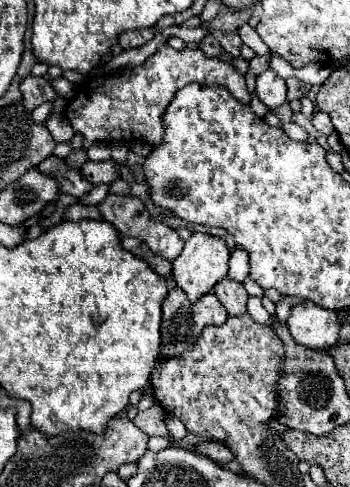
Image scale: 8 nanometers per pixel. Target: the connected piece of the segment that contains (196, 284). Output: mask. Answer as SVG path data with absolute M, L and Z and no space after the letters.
M194 232L184 242L182 254L172 262L174 280L186 292L188 300L196 302L200 296L208 294L218 280L222 280L228 274L228 260L230 260L230 250L222 238L212 236L212 234L204 234L204 232Z

